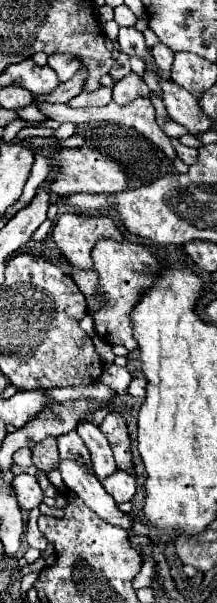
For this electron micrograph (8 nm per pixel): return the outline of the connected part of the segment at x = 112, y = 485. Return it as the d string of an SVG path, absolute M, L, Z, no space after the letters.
M115 471L113 475L109 475L107 479L101 481L105 491L117 501L117 503L125 503L131 501L135 495L135 477L127 471Z

